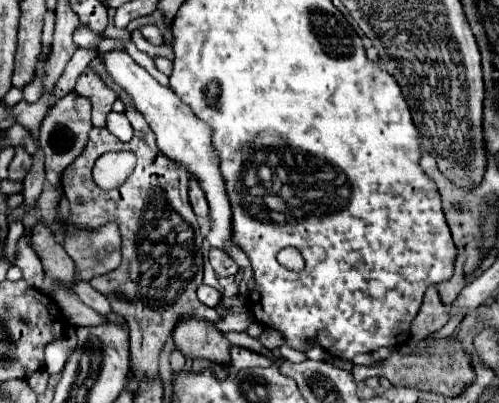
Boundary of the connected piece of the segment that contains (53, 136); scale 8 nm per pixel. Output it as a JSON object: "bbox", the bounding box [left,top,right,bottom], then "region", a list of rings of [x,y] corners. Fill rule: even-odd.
{"bbox":[41,91,91,187],"region":[[[69,91],[49,109],[41,123],[41,145],[45,151],[47,181],[51,185],[61,187],[61,173],[71,161],[75,161],[85,151],[91,127],[91,101],[83,99],[81,95],[75,95],[75,91]]]}

